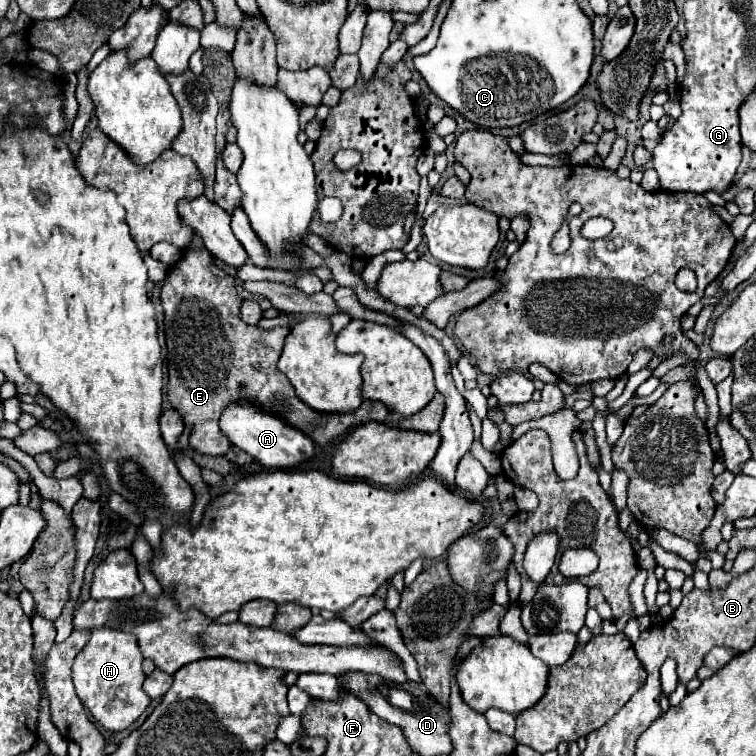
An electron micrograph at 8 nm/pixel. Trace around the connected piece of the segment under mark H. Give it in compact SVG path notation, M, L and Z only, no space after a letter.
M93 628L87 646L77 654L73 664L73 684L79 700L91 716L109 732L129 728L149 706L151 698L143 692L141 684L145 674L141 670L141 650L133 634L117 632L111 628Z

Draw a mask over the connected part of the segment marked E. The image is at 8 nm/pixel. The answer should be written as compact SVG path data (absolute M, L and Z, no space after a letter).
M187 250L169 270L161 290L165 342L169 352L167 400L181 414L183 424L191 428L189 444L193 450L205 456L225 456L231 444L219 428L219 418L229 404L245 400L255 408L285 420L319 446L325 446L371 420L387 420L387 408L373 400L363 400L361 406L349 414L323 414L309 408L295 394L289 378L277 370L277 360L289 328L263 330L259 326L247 326L239 316L241 302L243 298L235 290L235 280L213 264L213 256L207 250Z

